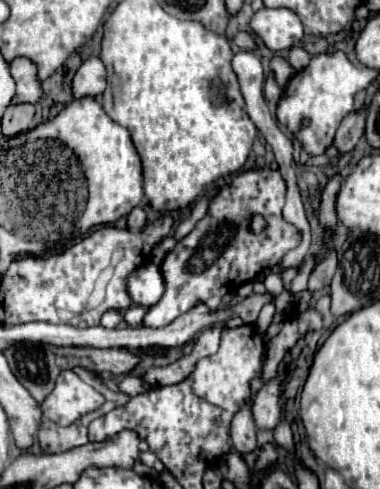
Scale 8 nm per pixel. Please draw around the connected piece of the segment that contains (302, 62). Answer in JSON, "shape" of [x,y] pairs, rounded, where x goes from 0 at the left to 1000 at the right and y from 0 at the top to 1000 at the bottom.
{"shape":[[[768,96],[768,100],[758,104],[753,125],[758,125],[779,145],[789,145],[789,141],[800,141],[800,137],[811,133],[811,125],[816,125],[816,108],[811,108],[805,100],[795,100],[795,96]]]}

